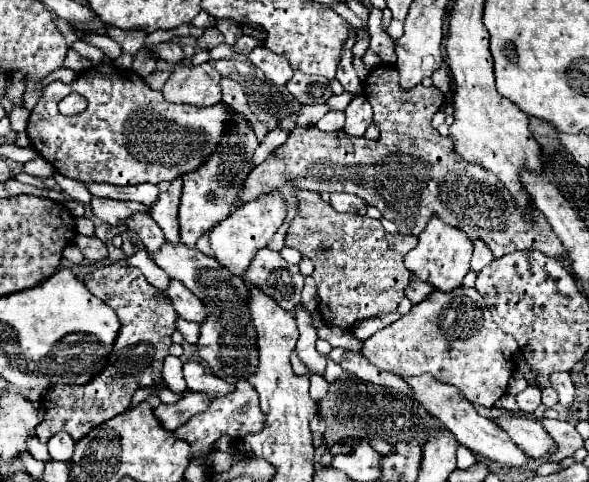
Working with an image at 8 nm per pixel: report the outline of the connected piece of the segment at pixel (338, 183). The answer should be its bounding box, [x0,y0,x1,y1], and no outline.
[237,65,571,265]

